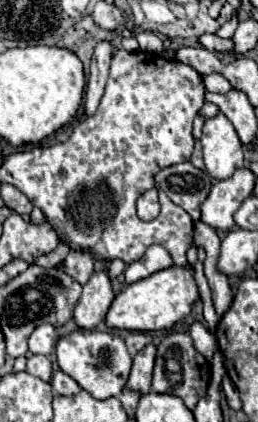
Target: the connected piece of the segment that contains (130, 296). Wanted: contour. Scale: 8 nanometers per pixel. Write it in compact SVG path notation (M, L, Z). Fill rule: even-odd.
M172 266L134 284L126 284L106 312L106 326L132 332L168 330L190 314L192 304L196 300L198 300L198 288L194 282L194 272L188 266L186 268Z

